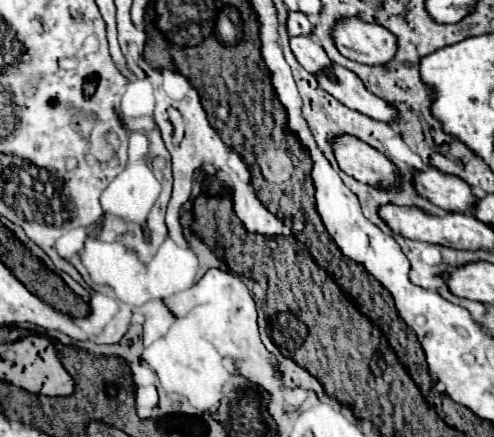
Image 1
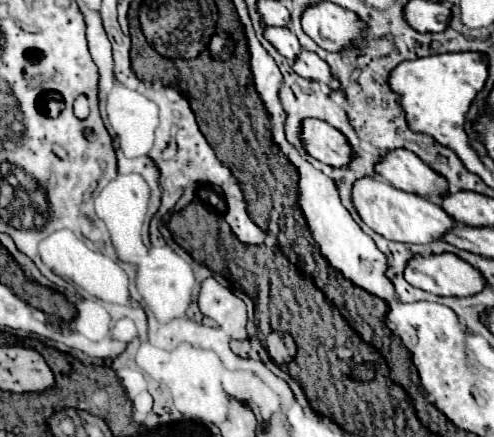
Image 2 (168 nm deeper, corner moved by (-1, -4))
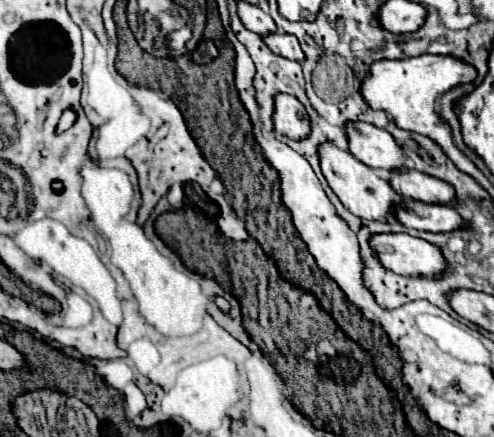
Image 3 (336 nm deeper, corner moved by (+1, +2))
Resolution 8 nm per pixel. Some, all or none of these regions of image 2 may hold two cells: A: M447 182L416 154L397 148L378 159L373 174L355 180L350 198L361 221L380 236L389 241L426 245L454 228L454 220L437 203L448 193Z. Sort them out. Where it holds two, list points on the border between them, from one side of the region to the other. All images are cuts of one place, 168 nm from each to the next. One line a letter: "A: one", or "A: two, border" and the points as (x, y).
A: two, border (374, 173), (379, 173), (400, 189), (421, 196), (429, 196), (436, 200)

